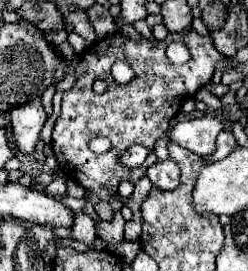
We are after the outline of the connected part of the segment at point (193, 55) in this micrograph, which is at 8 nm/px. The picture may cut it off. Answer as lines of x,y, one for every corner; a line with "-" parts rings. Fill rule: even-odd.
194,29
188,35
168,33
164,41
148,41
148,39
132,41
130,37
116,33
112,37
96,41
82,53
80,63
76,67
76,83
70,91
62,95
62,113
52,131
52,149
62,173
86,189
84,213
96,221
98,237
104,239
108,251
114,251
114,247
124,241
126,221
120,215
124,203
122,199
116,197
120,181
138,181
142,175
146,175
146,169
158,161
156,155
148,155
146,161
140,165
140,169
128,169
118,163
118,155
134,143
152,151
154,143
168,133
168,123
180,111
182,103
188,97
192,97
200,87
204,87
212,79
216,67
222,67
224,61
230,59
224,59
218,53
218,49
214,49
214,43
208,37
198,35
-
172,41
182,41
188,47
190,51
188,63
172,65
168,61
166,47
-
116,61
126,61
134,71
134,79
128,81
126,85
118,85
110,75
110,67
-
96,79
106,81
108,85
106,93
98,95
92,91
-
96,135
104,135
112,141
110,151
96,155
88,149
88,141
-
98,199
108,199
110,205
114,207
112,221
106,223
98,219
94,211
94,203

